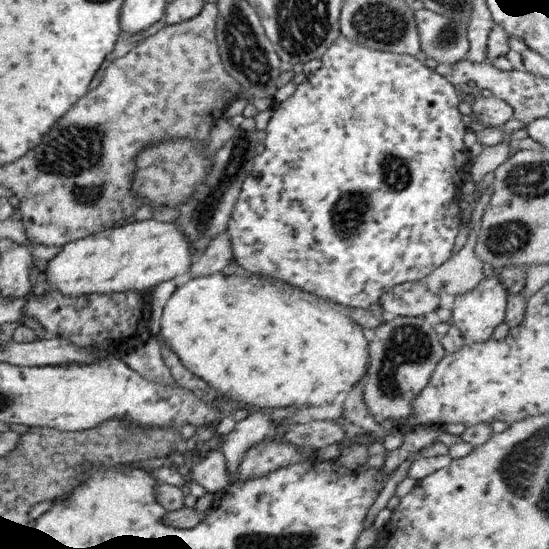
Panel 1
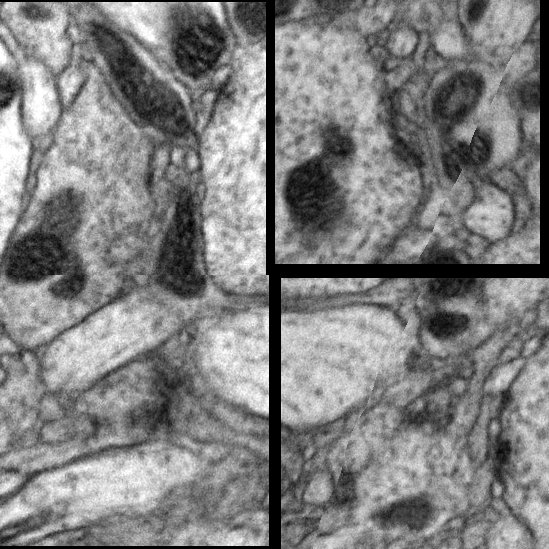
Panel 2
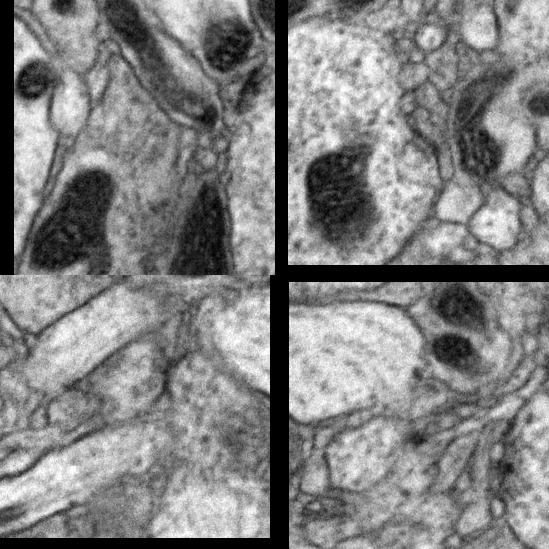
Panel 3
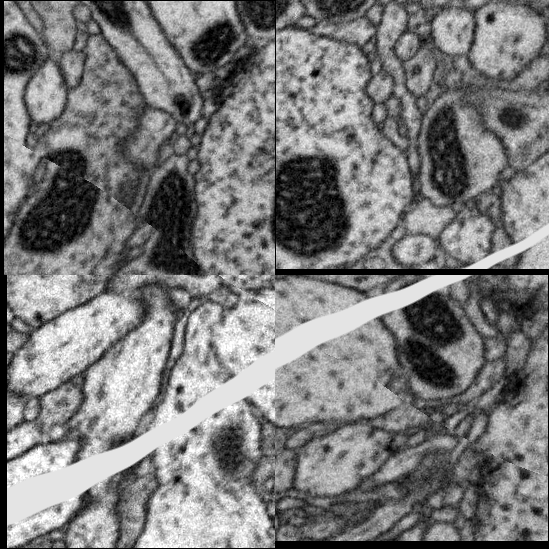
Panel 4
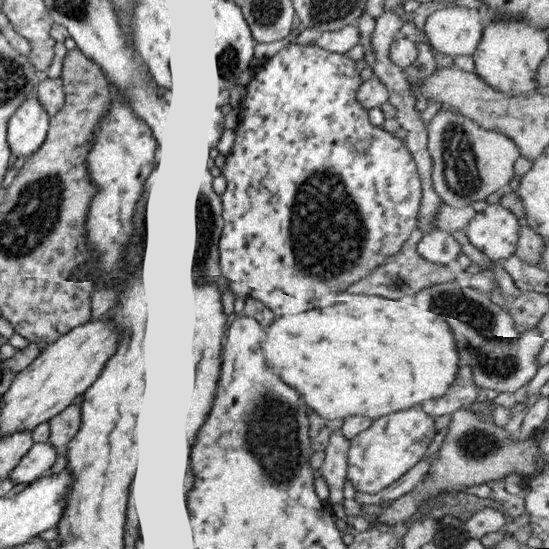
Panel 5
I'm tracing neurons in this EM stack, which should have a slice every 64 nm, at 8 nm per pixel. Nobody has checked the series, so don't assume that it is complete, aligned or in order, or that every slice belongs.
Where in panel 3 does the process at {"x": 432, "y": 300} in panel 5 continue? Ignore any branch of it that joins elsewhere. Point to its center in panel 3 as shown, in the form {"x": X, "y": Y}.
{"x": 465, "y": 347}

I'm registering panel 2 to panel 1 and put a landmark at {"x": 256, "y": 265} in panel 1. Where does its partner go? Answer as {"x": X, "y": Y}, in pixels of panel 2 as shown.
{"x": 251, "y": 288}

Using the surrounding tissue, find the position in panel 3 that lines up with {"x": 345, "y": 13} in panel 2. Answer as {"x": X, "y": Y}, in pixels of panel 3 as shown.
{"x": 369, "y": 7}

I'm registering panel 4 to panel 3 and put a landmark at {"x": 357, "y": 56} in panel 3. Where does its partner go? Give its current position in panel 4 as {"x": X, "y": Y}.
{"x": 337, "y": 62}

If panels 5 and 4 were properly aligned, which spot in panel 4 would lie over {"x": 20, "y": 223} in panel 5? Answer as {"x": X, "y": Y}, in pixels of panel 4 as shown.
{"x": 52, "y": 212}

